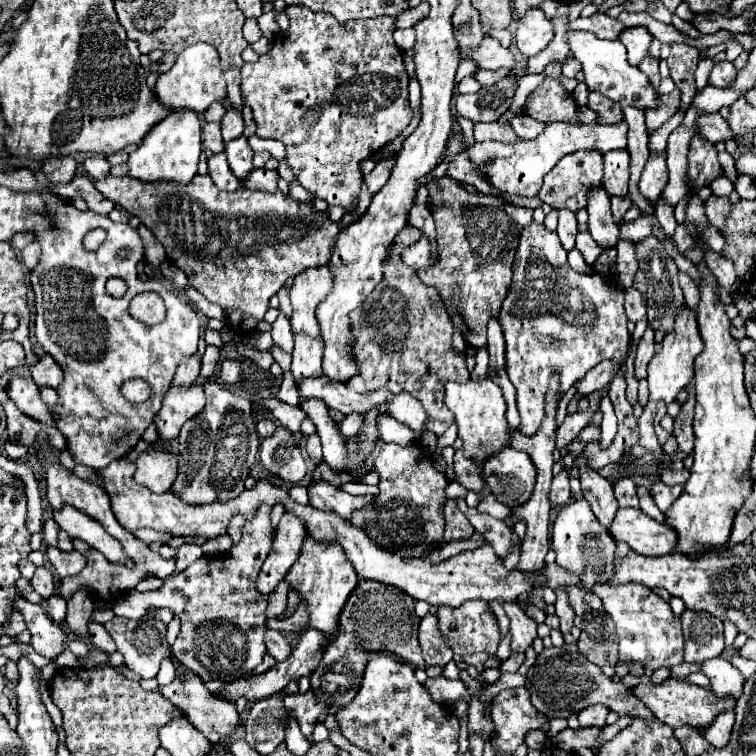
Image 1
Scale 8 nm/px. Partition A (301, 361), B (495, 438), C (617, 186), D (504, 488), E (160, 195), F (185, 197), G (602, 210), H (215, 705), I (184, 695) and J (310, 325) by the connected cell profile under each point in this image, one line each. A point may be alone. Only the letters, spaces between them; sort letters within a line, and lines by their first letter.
A
B
C
D
E F
G
H I
J

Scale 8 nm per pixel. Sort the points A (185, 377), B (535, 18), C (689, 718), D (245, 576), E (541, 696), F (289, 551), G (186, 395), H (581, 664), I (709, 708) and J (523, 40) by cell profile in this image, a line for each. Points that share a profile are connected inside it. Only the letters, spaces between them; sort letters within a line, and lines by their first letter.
A
B J
C I
D
E H
F
G

